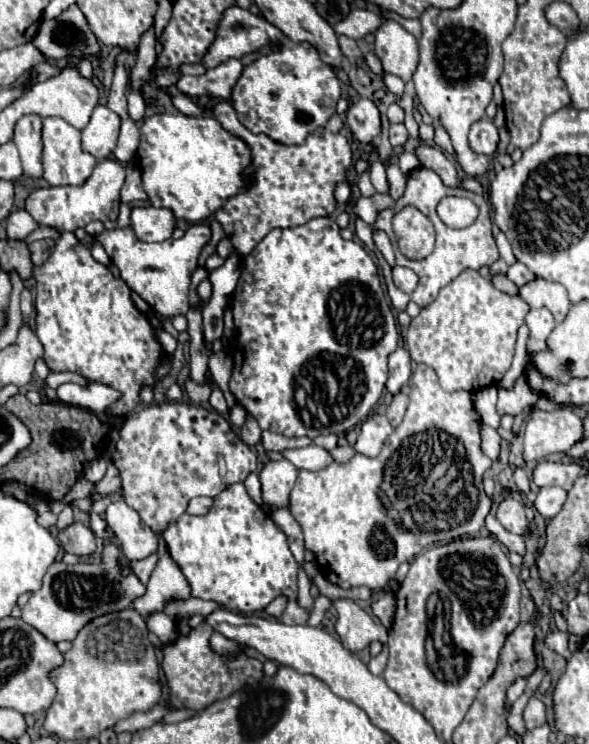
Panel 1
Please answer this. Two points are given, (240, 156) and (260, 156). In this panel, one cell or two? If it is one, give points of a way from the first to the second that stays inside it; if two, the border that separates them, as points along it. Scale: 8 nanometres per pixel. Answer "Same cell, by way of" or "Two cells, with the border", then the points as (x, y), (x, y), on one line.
Two cells, with the border (227, 132), (232, 132), (237, 138), (243, 140), (251, 151), (251, 164), (245, 168), (245, 174), (250, 178), (250, 184)

